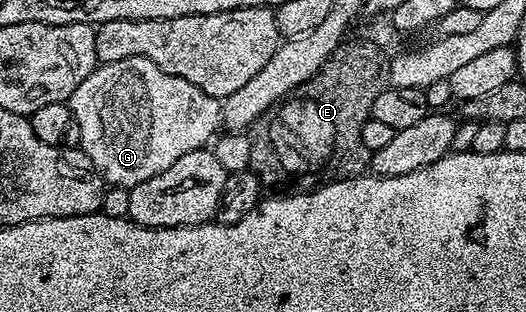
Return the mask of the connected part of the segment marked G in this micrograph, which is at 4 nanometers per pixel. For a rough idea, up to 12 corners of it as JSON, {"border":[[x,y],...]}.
{"border":[[142,56],[97,65],[70,105],[109,187],[166,172],[222,102]]}

